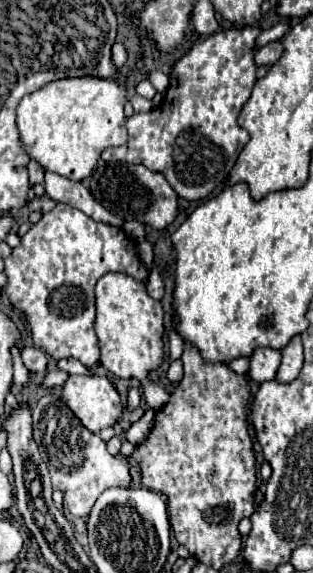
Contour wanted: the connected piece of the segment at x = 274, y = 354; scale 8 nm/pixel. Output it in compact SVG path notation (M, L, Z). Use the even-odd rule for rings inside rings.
M261 347L261 349L253 351L249 375L251 375L253 381L265 383L265 381L275 379L279 365L281 365L281 351L269 349L269 347Z

